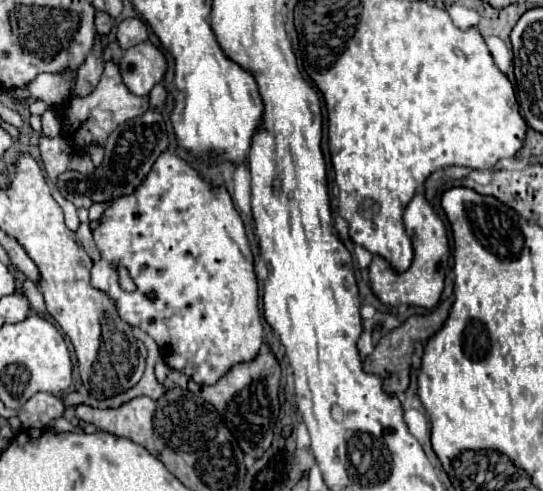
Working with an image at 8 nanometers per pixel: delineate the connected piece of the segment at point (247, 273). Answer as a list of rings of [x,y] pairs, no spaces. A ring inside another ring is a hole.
[[[161,154],[159,160],[155,162],[153,170],[149,172],[149,176],[143,180],[143,184],[135,190],[135,194],[131,196],[125,196],[119,200],[119,208],[109,208],[103,212],[103,216],[99,218],[99,226],[95,228],[93,232],[93,238],[95,238],[95,244],[97,244],[97,250],[101,252],[101,260],[93,264],[91,268],[91,284],[105,292],[111,302],[115,304],[121,320],[125,320],[127,324],[131,326],[139,326],[141,330],[145,330],[159,346],[159,352],[163,354],[165,358],[165,364],[171,368],[171,370],[177,370],[185,376],[189,376],[195,384],[199,386],[211,386],[215,384],[223,374],[227,374],[227,370],[231,370],[231,366],[237,366],[239,362],[251,362],[251,358],[257,358],[259,354],[259,348],[263,344],[263,324],[261,324],[261,316],[259,316],[259,308],[257,308],[257,278],[255,278],[255,272],[253,272],[253,254],[251,254],[251,248],[249,248],[249,240],[247,240],[247,234],[245,234],[245,226],[243,226],[243,220],[241,216],[237,214],[233,202],[231,202],[231,196],[225,192],[225,188],[219,188],[219,190],[213,190],[187,162],[183,162],[181,158],[177,158],[175,154]],[[117,266],[123,266],[127,268],[131,280],[135,282],[135,292],[125,292],[121,286],[119,286],[119,274],[117,274]],[[149,292],[155,292],[157,294],[157,300],[151,302],[147,298]]]

